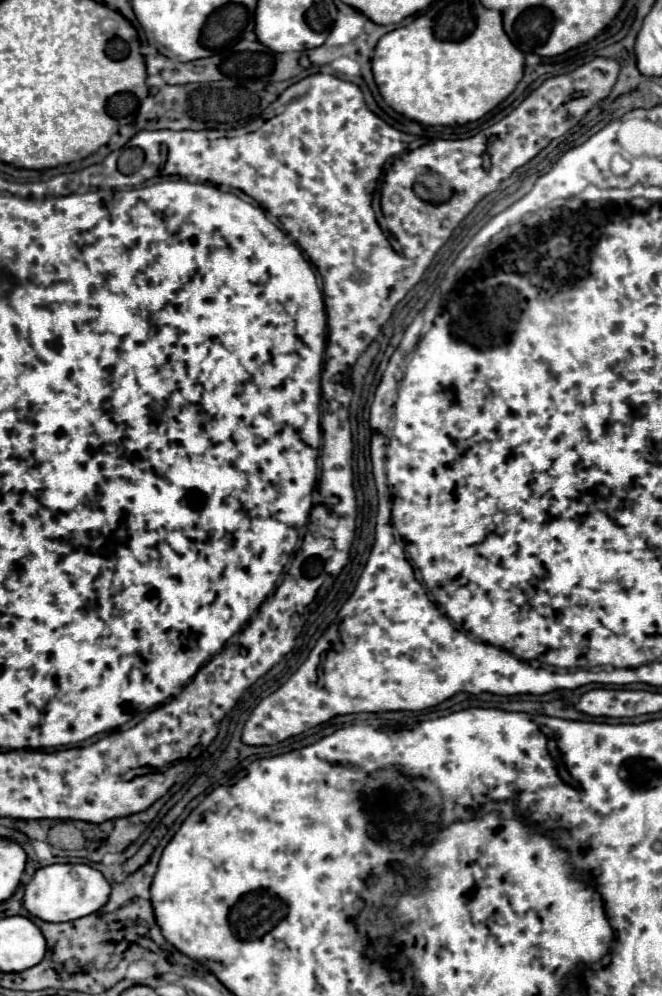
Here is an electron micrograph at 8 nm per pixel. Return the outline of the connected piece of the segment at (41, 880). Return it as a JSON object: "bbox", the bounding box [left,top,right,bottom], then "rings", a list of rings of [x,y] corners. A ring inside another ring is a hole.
{"bbox":[23,865,111,923],"rings":[[[47,865],[41,867],[27,883],[23,905],[31,915],[47,923],[63,923],[99,911],[109,901],[109,895],[111,885],[101,871],[89,865]]]}

